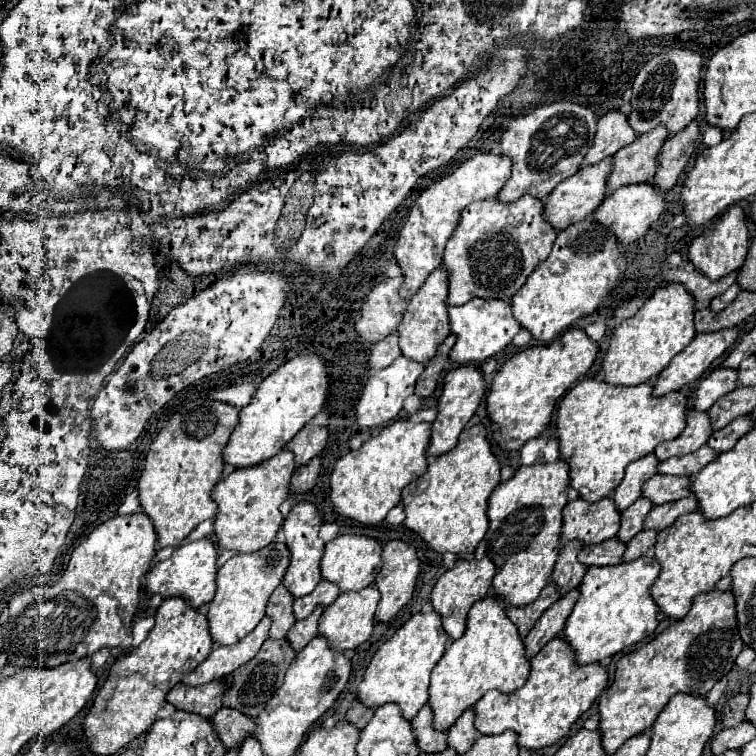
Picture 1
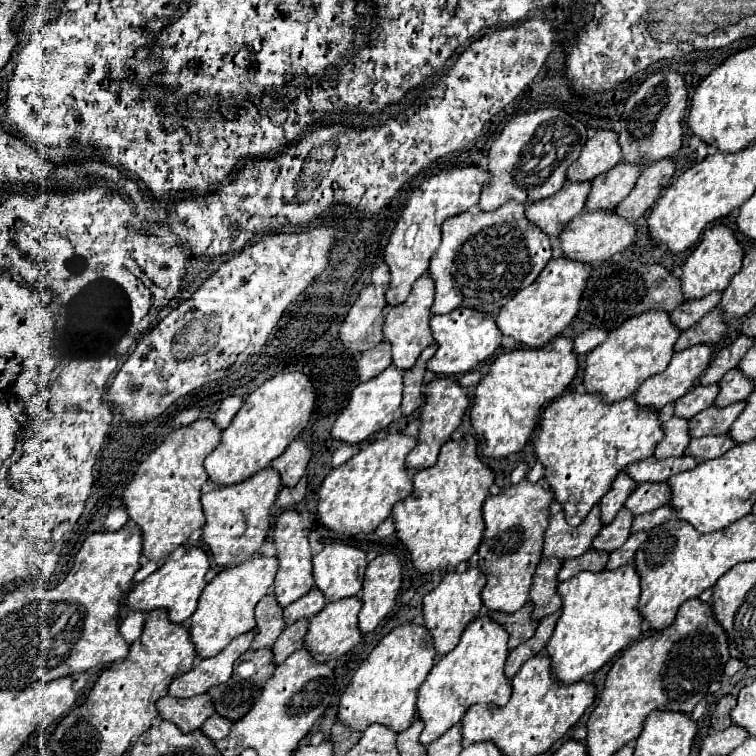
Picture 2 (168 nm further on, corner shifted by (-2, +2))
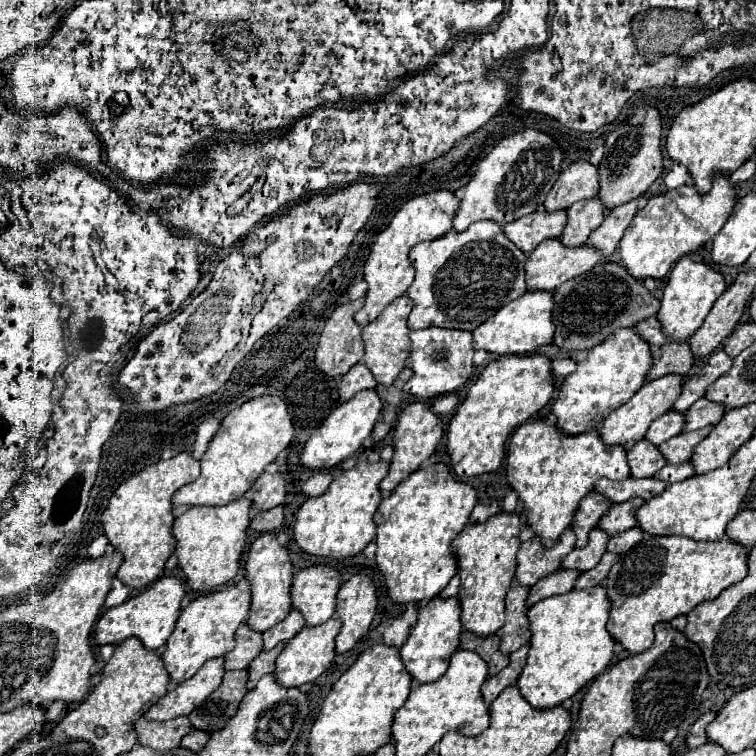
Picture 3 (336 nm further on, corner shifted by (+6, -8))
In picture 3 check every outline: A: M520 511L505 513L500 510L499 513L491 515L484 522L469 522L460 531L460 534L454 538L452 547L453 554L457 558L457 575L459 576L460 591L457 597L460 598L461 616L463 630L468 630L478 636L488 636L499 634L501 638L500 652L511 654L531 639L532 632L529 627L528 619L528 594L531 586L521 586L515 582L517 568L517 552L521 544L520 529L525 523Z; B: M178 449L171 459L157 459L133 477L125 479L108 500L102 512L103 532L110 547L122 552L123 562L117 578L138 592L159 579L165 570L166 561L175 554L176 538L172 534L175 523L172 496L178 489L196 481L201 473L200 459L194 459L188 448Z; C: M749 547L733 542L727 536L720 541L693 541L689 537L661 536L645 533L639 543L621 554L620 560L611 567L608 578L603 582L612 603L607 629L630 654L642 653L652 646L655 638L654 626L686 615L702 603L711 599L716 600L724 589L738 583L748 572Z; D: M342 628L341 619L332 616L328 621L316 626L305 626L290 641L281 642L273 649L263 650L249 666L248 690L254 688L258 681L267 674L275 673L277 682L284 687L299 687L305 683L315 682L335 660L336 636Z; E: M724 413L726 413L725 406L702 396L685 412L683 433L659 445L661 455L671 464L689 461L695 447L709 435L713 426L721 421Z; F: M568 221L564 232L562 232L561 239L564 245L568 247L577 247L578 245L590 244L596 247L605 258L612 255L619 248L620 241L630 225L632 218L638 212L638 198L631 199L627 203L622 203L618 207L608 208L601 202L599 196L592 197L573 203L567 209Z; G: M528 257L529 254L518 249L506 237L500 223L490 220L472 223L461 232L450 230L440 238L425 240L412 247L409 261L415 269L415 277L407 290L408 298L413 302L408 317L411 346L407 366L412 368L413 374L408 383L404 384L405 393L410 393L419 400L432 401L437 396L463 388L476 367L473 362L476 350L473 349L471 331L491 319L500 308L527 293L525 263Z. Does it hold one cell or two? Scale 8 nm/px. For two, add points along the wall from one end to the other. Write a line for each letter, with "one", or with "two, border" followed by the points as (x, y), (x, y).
A: two, border (515, 583), (507, 590), (505, 595), (504, 619), (498, 629), (499, 633)
B: one
C: one
D: two, border (286, 642), (275, 659), (275, 672)
E: two, border (713, 425), (707, 424), (702, 428), (683, 432)
F: two, border (611, 208), (600, 224), (587, 237), (586, 243)
G: two, border (411, 330), (430, 326), (442, 326), (465, 329), (470, 332)

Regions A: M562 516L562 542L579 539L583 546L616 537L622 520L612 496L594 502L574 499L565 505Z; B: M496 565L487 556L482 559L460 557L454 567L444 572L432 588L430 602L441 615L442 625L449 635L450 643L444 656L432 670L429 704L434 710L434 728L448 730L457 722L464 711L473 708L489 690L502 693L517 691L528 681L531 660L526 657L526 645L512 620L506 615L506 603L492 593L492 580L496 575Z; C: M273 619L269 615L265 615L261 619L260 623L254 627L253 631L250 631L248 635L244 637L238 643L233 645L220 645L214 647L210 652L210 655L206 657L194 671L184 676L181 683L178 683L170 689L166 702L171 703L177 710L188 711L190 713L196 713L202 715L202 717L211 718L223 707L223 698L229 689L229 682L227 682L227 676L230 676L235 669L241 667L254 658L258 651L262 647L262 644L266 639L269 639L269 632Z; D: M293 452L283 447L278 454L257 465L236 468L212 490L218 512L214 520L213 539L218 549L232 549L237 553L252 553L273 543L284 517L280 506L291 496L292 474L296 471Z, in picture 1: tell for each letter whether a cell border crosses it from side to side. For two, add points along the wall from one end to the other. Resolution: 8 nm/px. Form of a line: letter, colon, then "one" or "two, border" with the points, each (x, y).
A: one
B: two, border (491, 593), (489, 592), (480, 598), (469, 609), (464, 631), (458, 638), (450, 641)
C: two, border (226, 678), (214, 678), (197, 685), (186, 685), (181, 682)
D: one

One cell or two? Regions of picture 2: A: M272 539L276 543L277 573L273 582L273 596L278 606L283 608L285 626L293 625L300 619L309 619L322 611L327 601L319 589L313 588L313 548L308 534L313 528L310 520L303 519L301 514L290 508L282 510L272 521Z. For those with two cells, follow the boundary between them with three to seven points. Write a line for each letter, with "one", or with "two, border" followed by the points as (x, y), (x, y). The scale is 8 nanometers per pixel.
A: two, border (313, 588), (310, 588), (283, 608)

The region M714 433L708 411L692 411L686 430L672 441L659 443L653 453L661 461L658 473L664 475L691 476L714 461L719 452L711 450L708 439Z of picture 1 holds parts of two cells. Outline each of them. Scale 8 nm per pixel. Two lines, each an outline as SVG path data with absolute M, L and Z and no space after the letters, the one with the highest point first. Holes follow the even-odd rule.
M692 411L686 425L686 430L672 441L659 443L655 447L653 453L658 456L658 460L666 461L666 459L674 457L682 457L689 453L698 451L700 447L708 444L708 439L714 433L712 419L708 411Z
M704 445L700 447L698 451L694 451L694 453L661 461L660 465L658 465L658 473L673 476L695 475L700 472L705 465L714 461L718 455L718 451L711 450L709 445Z

